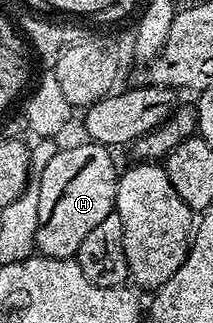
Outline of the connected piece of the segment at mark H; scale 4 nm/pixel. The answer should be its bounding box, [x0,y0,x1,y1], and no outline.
[35,142,120,259]

